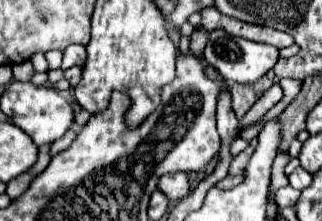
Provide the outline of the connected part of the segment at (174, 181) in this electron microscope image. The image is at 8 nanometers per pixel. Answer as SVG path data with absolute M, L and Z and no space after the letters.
M175 172L175 174L165 174L159 178L157 188L169 198L169 200L181 200L189 194L189 180L185 172Z

